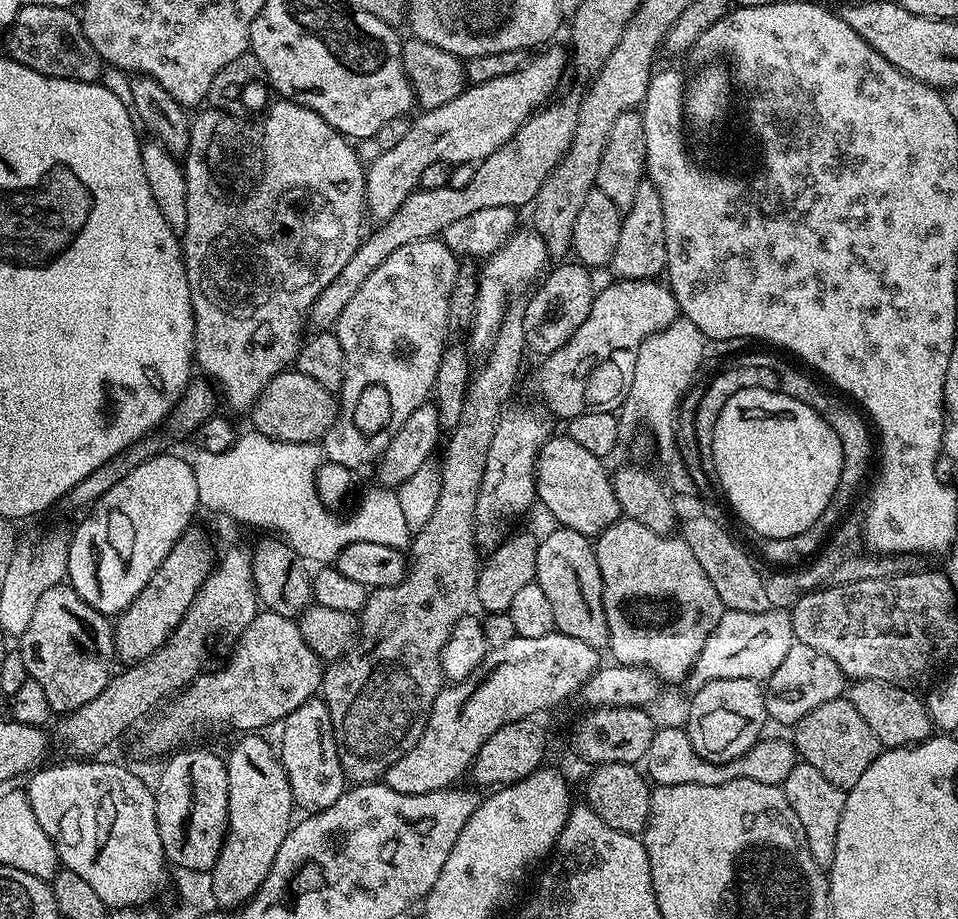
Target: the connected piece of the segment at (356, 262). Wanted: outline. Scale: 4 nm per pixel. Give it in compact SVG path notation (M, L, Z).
M556 98L545 104L512 135L511 140L494 150L494 154L490 154L485 160L479 161L474 167L474 178L470 178L466 186L449 186L438 190L417 187L415 192L411 192L406 202L398 206L395 214L377 227L380 228L377 232L361 239L350 262L346 262L334 282L330 282L330 286L326 286L322 294L318 294L318 298L308 309L307 327L316 332L329 331L342 310L346 310L346 302L350 302L350 298L358 294L358 286L362 286L362 282L366 282L366 278L374 274L374 270L378 270L378 266L382 266L382 262L386 262L386 258L390 258L390 254L394 254L398 246L406 246L406 242L439 237L446 226L450 226L450 222L466 218L466 214L474 214L474 210L486 210L490 206L510 206L520 210L523 209L523 204L524 207L531 205L548 175L564 160L576 133L577 101L560 99Z

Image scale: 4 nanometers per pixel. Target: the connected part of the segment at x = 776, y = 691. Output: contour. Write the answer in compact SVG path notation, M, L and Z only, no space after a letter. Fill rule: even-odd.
M793 643L790 654L782 658L778 670L766 681L764 688L764 705L768 711L769 721L777 720L780 724L794 726L810 710L818 710L822 702L839 700L846 692L846 678L842 670L838 670L838 662L826 658L826 654L821 654L819 650L812 649L811 646L802 646Z

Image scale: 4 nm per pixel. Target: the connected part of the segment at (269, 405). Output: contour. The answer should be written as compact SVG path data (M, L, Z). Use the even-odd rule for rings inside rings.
M295 370L279 372L262 390L250 409L251 426L266 438L288 443L317 443L334 426L338 411L337 397L314 378Z

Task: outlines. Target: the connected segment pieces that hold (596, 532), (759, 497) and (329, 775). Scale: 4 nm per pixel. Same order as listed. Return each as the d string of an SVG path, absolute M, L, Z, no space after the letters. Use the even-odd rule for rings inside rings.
M566 434L553 435L540 448L540 461L536 464L536 494L539 503L556 519L555 523L562 528L578 530L578 534L595 538L605 532L615 520L621 519L618 498L614 498L614 486L609 469L604 469L605 461L601 457L590 454L578 442L574 442Z
M751 388L750 390L738 390L738 394L734 394L734 398L730 398L730 402L726 402L726 406L722 406L722 414L718 414L718 426L714 426L712 435L710 468L711 471L716 471L716 480L720 483L720 488L724 491L729 506L736 511L737 518L750 531L757 532L757 537L778 541L794 538L798 534L802 534L802 530L810 530L810 526L814 526L814 522L818 522L818 518L822 518L822 510L826 510L826 506L830 506L830 498L834 498L834 490L838 490L838 478L842 478L843 457L842 442L838 442L838 434L834 434L831 426L813 408L806 406L806 402L798 402L798 398L789 396L783 390L771 392L761 388Z
M313 698L298 706L298 710L282 721L280 730L278 755L292 787L295 807L305 808L303 811L311 814L334 806L334 802L338 802L338 798L346 791L346 777L338 758L330 710L324 705L323 699Z

